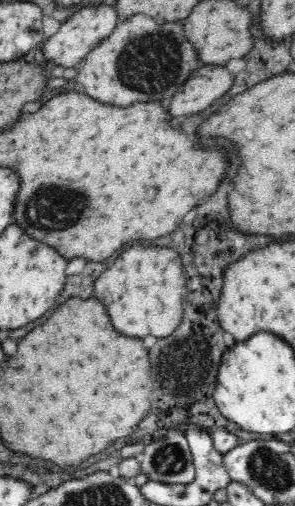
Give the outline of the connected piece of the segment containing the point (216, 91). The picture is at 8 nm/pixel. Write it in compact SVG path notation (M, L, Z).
M205 65L193 70L191 78L181 86L181 90L173 96L169 104L171 116L193 114L207 108L211 102L227 94L235 84L236 74L227 69L225 65Z

